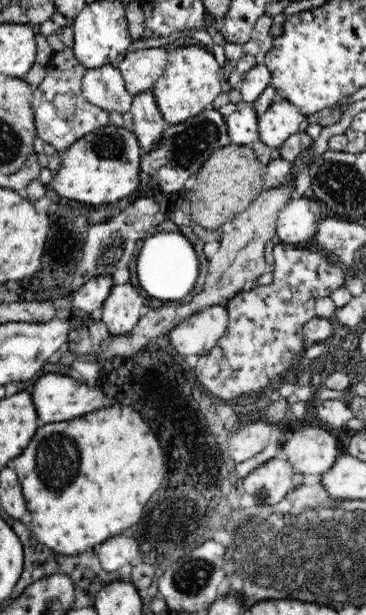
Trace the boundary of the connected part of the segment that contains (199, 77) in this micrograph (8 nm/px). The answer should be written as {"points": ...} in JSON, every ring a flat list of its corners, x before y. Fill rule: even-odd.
{"points":[[194,42,168,53,165,70,154,83,153,93,165,121,181,123,201,111,212,109,213,101,222,92,222,80,222,67,215,60,213,51]]}

